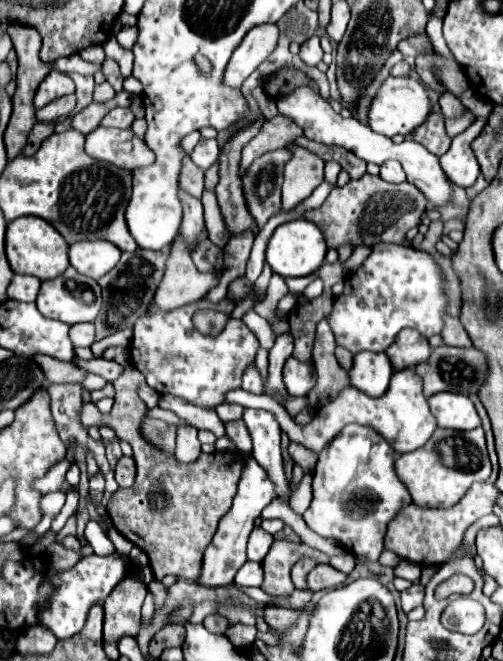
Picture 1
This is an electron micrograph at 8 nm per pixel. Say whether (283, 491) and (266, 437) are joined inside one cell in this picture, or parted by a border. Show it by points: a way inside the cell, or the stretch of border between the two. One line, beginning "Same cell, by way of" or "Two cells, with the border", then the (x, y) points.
Same cell, by way of (275, 464)

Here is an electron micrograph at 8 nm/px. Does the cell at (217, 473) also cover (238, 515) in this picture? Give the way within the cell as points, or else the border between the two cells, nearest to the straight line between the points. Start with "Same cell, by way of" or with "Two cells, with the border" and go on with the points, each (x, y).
Two cells, with the border (197, 583), (201, 577), (205, 550), (212, 542), (222, 517), (231, 509), (245, 460), (249, 456)

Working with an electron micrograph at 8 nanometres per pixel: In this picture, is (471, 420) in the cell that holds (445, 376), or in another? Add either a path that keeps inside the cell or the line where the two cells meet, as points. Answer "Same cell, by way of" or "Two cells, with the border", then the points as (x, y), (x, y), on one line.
Two cells, with the border (427, 398), (430, 398), (432, 395), (435, 395), (436, 393), (441, 393), (444, 391), (461, 393), (469, 396)

